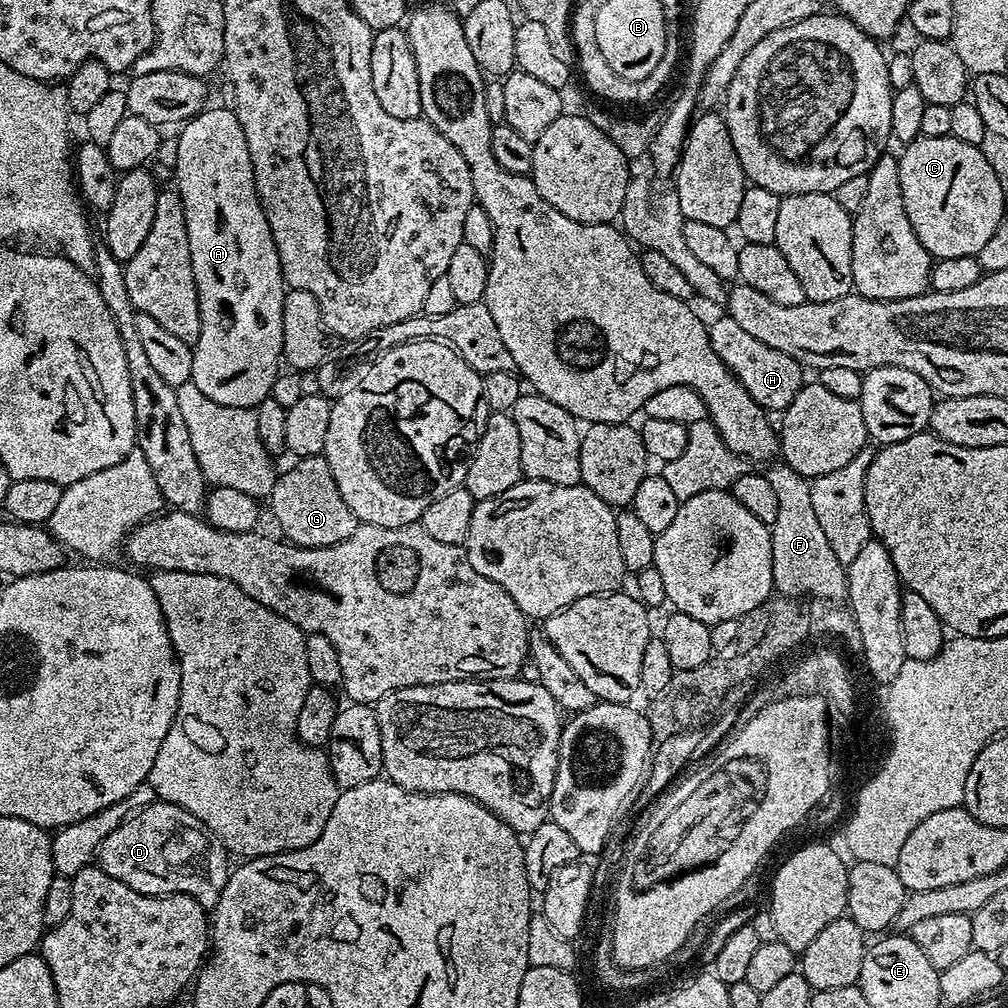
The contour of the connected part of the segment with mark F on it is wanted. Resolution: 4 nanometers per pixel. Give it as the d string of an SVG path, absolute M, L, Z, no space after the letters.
M783 462L769 463L766 475L770 486L774 486L774 494L778 494L780 505L792 504L792 520L781 518L775 520L770 526L775 591L781 597L843 601L848 591L846 566L842 562L838 562L838 557L834 555L830 542L826 542L826 533L822 531L818 517L814 514L814 505L810 499L812 480L798 474L790 465Z

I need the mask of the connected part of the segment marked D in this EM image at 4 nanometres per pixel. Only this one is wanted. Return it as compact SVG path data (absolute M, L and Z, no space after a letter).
M157 802L146 806L141 812L129 815L127 820L121 820L118 830L114 830L110 834L106 834L106 838L102 842L98 853L98 867L106 874L110 874L110 878L118 878L118 882L126 882L126 886L130 886L130 890L134 890L138 894L146 894L147 896L172 896L176 892L183 892L185 896L194 898L203 908L211 910L216 907L218 898L222 894L222 890L228 881L228 874L230 871L230 853L218 837L216 837L207 826L198 818L194 818L194 814L190 814L186 810L182 810L182 806L177 804L170 804L167 802Z

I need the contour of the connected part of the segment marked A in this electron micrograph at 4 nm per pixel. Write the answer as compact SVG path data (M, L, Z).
M205 107L180 129L180 137L176 140L176 184L175 191L180 193L182 206L186 214L186 234L190 242L190 262L194 270L194 286L198 294L198 314L200 315L200 333L198 342L192 345L192 378L191 384L198 386L210 402L218 402L222 406L255 409L263 400L269 399L272 387L282 368L282 306L286 285L280 269L278 250L274 246L274 238L270 234L270 222L266 222L266 214L260 205L260 196L256 192L254 170L250 162L250 150L246 146L246 134L242 134L242 126L238 122L235 111L228 108Z

